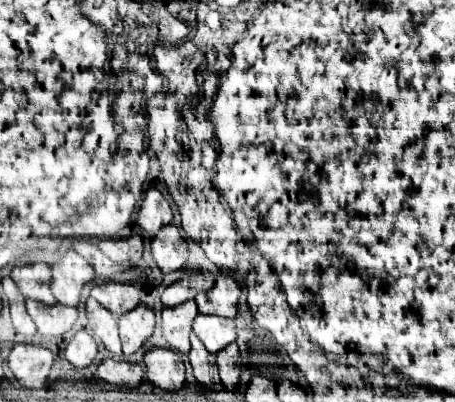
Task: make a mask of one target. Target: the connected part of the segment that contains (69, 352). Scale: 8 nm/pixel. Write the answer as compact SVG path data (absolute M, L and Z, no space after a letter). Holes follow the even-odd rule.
M76 332L76 336L70 340L70 344L66 346L66 358L74 364L74 366L88 366L88 364L92 364L92 360L96 358L96 352L98 352L98 348L96 348L98 344L86 334L86 332ZM82 358L90 358L90 362L88 364L82 364L80 360Z

